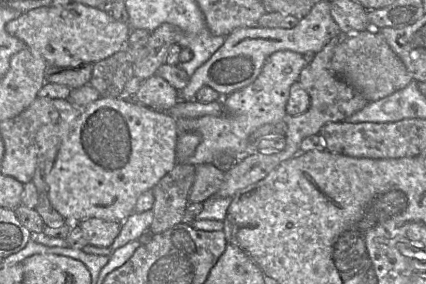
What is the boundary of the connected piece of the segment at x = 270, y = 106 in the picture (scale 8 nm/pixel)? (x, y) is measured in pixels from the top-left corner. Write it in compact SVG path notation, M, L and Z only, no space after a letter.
M283 50L271 54L259 76L246 87L223 97L224 112L219 116L205 115L198 118L178 118L178 135L187 132L197 132L201 142L194 154L187 159L188 164L212 164L221 155L231 155L237 158L252 151L249 136L259 127L277 122L285 122L287 116L286 103L290 87L298 81L306 61L302 54Z

